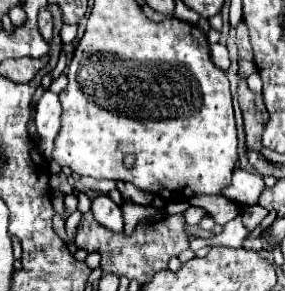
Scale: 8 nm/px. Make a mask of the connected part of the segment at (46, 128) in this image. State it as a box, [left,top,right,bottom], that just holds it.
[36,91,62,159]

